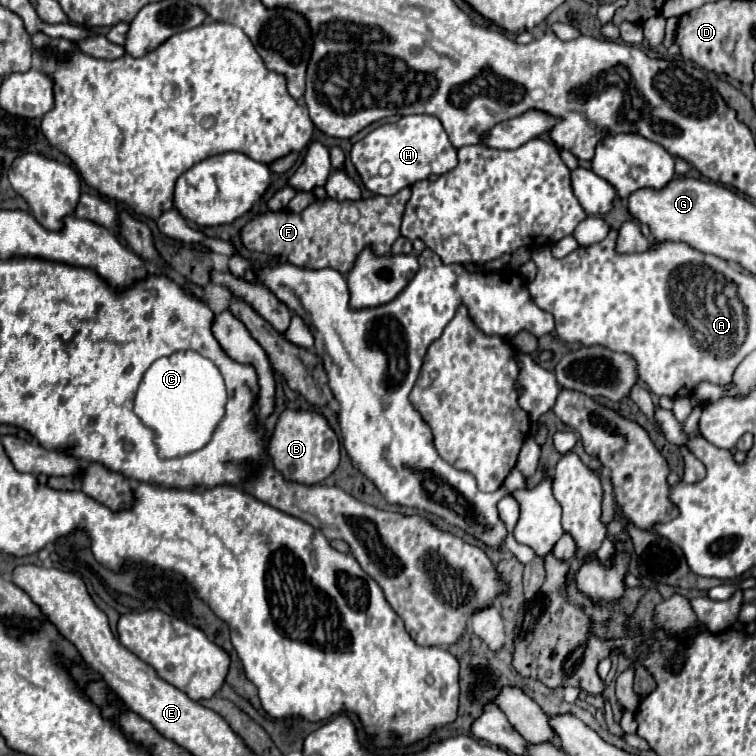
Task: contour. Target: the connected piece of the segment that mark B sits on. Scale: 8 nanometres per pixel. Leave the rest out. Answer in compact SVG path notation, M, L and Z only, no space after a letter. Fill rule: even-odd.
M284 410L270 438L268 454L274 468L280 470L286 480L316 484L336 470L340 462L340 442L322 414L314 410Z

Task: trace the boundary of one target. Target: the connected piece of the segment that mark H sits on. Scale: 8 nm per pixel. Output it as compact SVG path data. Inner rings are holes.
M428 114L402 116L394 124L384 124L372 130L366 138L358 140L352 146L350 158L358 174L362 176L364 186L374 194L384 196L392 196L406 186L426 180L430 174L442 176L458 164L456 150L452 148L440 120Z

